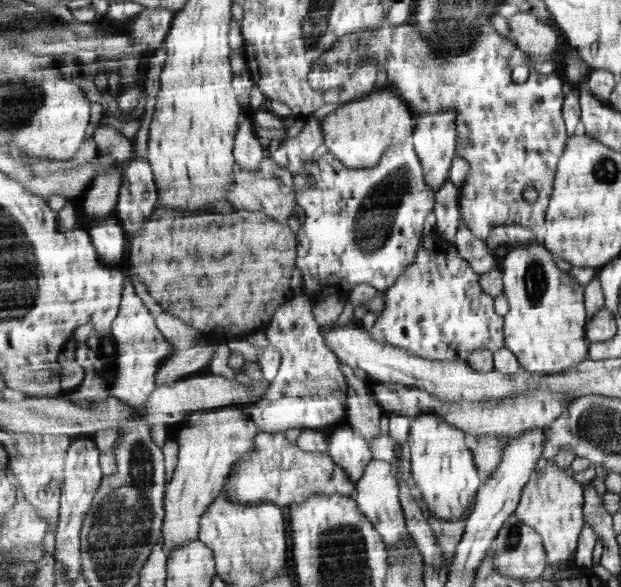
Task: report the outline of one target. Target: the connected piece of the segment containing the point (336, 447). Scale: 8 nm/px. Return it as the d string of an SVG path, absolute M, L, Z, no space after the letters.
M352 425L337 428L329 433L329 455L356 483L364 474L366 465L374 459L368 440L354 430Z

